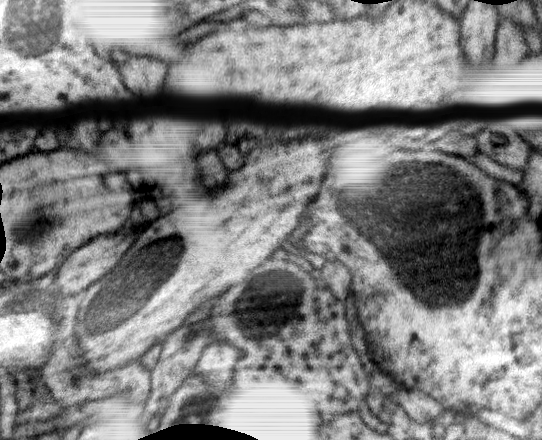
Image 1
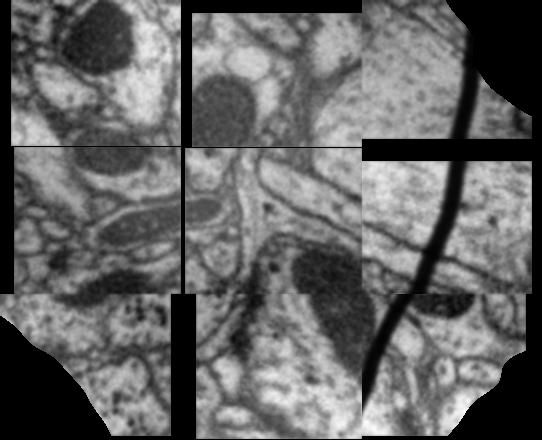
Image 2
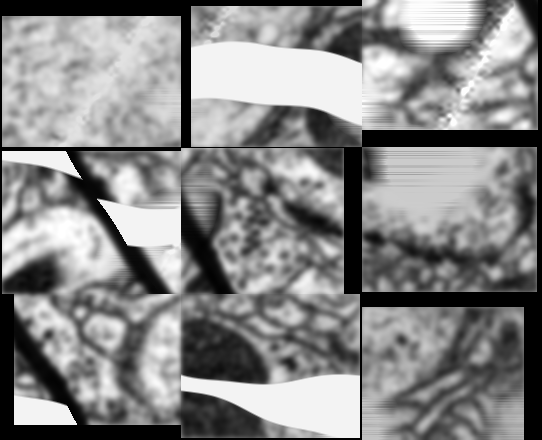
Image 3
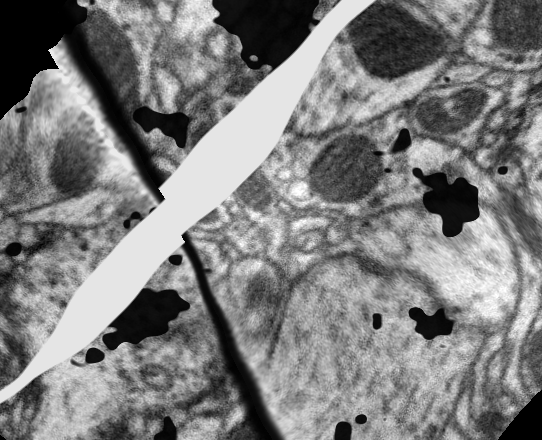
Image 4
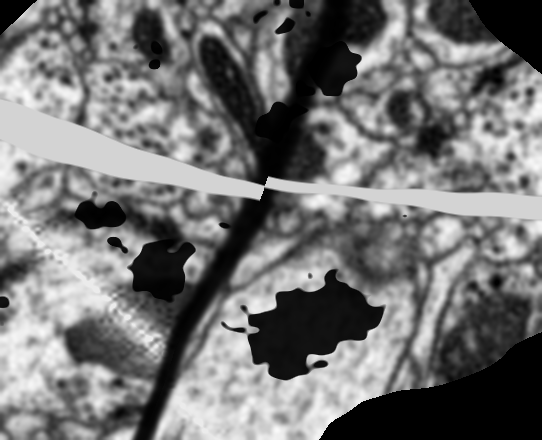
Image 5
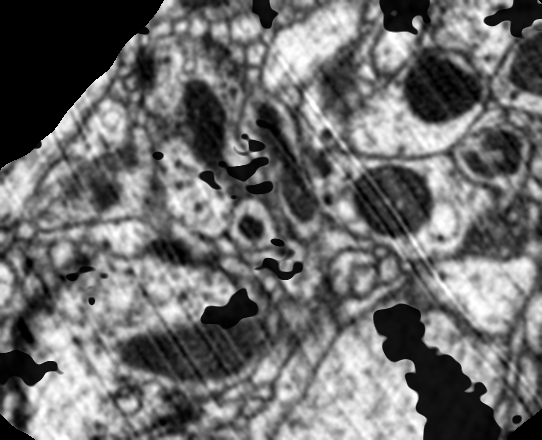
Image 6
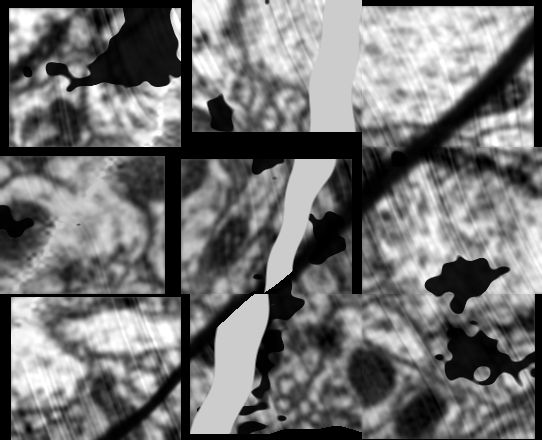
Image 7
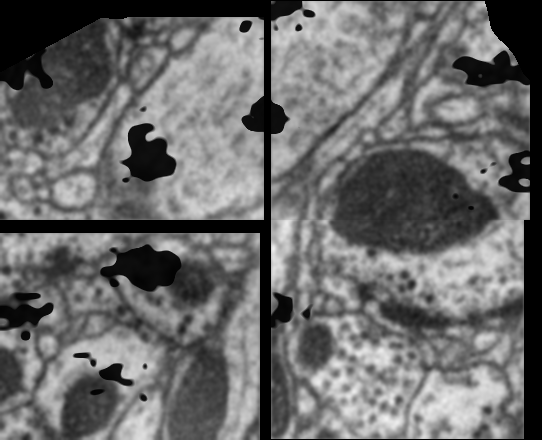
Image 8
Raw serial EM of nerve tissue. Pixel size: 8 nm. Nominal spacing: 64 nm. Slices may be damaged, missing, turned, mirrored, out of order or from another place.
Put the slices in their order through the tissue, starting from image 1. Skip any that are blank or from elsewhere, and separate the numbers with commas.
1, 3, 8, 5, 2, 6, 4, 7

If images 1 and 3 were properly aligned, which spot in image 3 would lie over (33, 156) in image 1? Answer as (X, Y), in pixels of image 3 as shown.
(14, 225)

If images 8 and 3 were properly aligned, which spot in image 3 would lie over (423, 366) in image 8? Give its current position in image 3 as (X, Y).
(304, 260)

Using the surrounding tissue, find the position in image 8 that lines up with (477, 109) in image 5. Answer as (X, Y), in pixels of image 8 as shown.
(10, 275)

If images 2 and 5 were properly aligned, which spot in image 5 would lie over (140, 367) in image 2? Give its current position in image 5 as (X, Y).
(71, 109)

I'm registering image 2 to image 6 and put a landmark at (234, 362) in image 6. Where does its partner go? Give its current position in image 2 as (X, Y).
(357, 286)

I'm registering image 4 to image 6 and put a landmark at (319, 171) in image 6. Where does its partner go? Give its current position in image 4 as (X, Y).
(274, 158)

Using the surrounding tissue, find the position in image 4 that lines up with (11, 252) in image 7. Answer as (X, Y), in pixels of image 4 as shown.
(376, 22)

